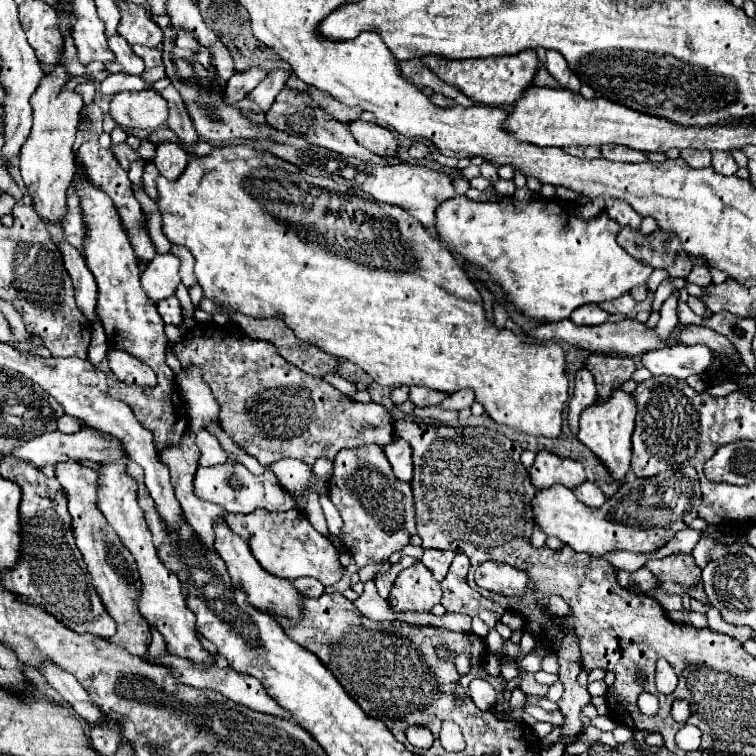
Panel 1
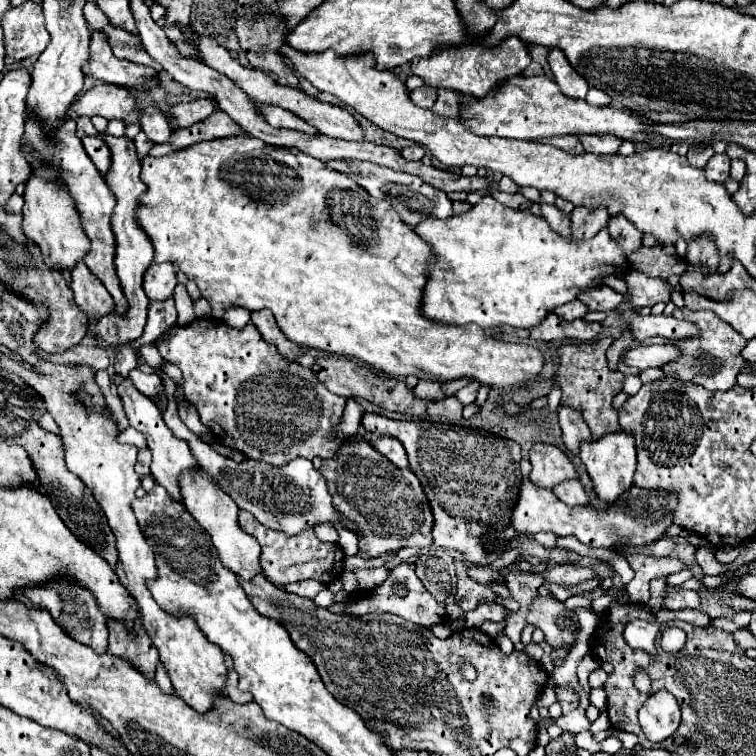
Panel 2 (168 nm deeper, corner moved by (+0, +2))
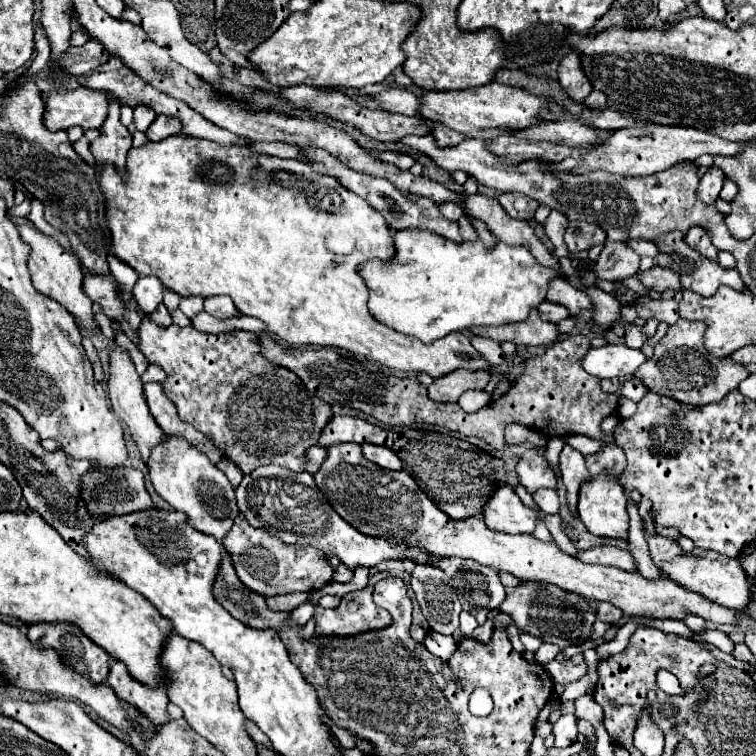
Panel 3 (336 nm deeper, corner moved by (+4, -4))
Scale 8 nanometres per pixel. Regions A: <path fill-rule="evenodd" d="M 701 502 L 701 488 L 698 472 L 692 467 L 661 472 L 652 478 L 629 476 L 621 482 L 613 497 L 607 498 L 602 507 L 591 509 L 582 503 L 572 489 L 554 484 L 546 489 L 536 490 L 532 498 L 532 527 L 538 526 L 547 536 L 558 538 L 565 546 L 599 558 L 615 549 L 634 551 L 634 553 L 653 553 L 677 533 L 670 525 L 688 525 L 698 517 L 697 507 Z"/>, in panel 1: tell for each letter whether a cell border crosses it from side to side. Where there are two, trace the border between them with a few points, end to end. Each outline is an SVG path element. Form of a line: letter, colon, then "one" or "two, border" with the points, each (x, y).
A: one

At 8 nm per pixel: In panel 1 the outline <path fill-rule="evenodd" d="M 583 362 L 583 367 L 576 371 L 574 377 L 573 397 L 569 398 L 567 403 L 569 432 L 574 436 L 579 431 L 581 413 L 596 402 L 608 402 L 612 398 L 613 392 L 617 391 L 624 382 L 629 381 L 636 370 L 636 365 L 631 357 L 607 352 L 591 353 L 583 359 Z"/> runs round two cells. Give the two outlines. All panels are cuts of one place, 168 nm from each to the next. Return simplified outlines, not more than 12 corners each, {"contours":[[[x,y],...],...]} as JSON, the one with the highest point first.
{"contours":[[[591,353],[583,367],[593,375],[597,402],[636,370],[631,357]],[[585,367],[574,377],[568,427],[579,431],[582,412],[597,402],[592,373]]]}

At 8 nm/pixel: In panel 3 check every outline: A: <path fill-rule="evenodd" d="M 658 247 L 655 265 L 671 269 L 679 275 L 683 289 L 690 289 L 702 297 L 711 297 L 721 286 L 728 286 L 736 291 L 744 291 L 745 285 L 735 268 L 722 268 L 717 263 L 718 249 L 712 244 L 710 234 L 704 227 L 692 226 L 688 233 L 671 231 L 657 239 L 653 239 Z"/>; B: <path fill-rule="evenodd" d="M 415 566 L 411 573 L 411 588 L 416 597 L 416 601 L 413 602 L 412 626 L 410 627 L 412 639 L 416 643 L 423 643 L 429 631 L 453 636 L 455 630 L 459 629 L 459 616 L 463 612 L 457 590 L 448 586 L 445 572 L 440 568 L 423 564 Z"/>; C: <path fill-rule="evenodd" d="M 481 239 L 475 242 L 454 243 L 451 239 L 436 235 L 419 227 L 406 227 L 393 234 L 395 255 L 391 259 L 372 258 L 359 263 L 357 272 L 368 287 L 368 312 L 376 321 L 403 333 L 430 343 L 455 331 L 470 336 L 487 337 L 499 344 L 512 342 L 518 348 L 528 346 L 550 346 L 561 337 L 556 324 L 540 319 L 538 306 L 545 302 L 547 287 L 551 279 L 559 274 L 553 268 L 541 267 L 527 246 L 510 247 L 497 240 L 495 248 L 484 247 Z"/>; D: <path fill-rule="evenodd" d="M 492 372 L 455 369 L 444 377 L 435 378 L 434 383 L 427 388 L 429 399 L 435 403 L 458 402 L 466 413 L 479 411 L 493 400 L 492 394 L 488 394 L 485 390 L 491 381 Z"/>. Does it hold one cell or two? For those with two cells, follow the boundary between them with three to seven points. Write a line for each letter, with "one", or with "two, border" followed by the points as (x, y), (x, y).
A: two, border (685, 234), (685, 241), (693, 249), (704, 257), (715, 260)
B: two, border (417, 601), (423, 616), (429, 630)
C: two, border (536, 308), (533, 307), (523, 321), (507, 322), (500, 325), (474, 325), (468, 332)
D: two, border (484, 390), (475, 388), (466, 390), (457, 401)

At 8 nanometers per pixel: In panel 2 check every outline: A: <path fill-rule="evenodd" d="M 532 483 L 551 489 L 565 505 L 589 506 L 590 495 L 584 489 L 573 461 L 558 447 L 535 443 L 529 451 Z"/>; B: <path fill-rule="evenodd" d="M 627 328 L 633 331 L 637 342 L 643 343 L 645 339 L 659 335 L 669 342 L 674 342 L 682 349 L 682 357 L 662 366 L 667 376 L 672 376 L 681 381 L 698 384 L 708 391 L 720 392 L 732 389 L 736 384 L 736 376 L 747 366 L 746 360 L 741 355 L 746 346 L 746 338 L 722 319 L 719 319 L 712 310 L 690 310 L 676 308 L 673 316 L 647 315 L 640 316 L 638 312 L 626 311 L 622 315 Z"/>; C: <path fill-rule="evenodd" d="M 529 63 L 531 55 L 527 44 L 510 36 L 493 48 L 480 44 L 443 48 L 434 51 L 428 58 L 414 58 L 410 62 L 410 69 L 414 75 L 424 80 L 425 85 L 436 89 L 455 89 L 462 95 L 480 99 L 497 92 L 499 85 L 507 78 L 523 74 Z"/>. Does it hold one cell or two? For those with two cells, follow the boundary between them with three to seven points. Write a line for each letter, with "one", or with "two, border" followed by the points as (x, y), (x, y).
A: two, border (578, 478), (569, 478), (559, 482), (551, 490)
B: two, border (673, 316), (691, 321), (700, 331), (696, 336), (675, 339), (673, 341)
C: one

